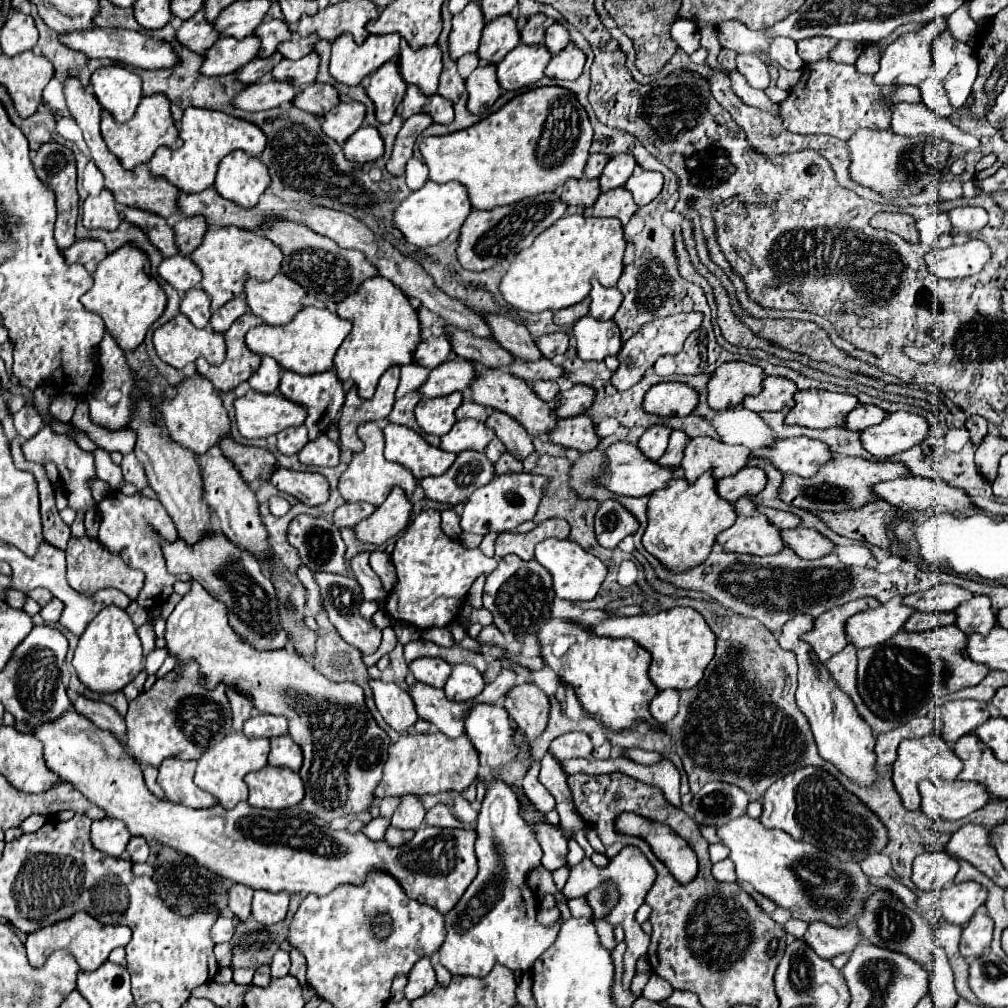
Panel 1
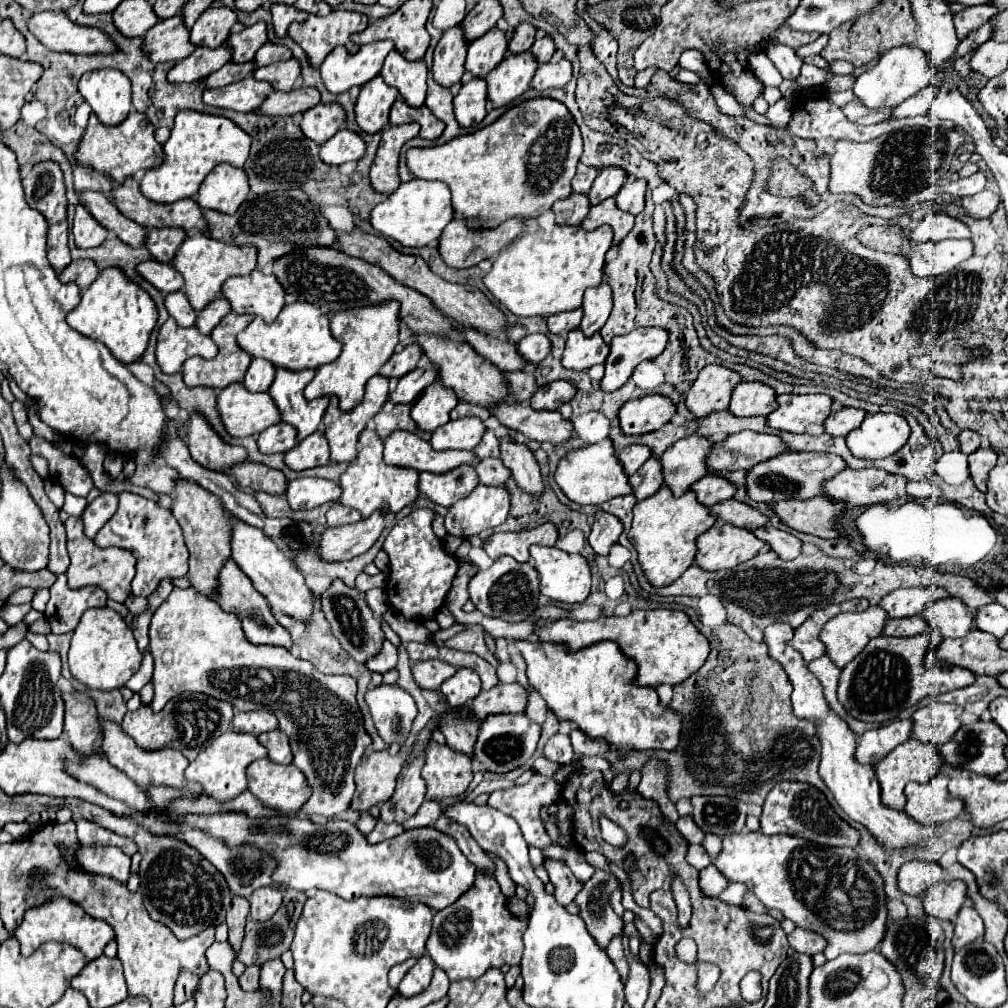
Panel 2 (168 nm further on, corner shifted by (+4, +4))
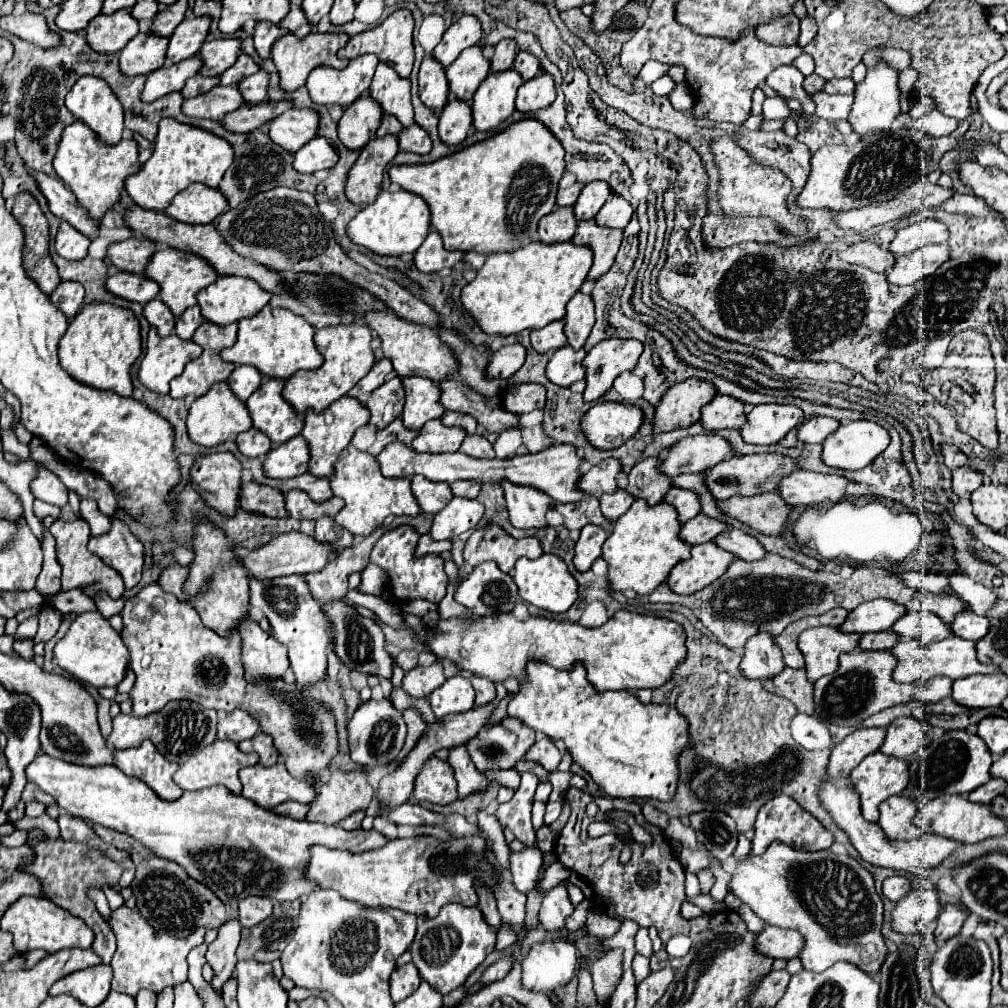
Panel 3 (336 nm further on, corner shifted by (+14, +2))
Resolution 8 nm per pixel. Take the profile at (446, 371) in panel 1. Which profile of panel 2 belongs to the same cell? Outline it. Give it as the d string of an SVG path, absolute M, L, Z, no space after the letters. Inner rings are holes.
M422 358L412 372L400 378L396 390L390 394L390 400L396 404L412 404L426 390L426 386L432 386L438 380L438 368L428 358Z

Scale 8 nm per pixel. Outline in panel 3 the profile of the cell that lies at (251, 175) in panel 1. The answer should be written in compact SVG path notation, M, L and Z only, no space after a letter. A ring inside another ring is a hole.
M192 184L188 190L180 192L172 200L164 214L184 224L208 224L216 216L220 216L226 206L228 202L218 188L210 188L206 184Z

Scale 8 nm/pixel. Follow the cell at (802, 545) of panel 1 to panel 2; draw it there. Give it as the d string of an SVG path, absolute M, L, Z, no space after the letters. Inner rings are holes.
M762 526L754 530L754 534L760 540L766 540L770 548L784 560L794 560L798 558L798 554L802 554L802 540L786 530L778 530L774 526Z

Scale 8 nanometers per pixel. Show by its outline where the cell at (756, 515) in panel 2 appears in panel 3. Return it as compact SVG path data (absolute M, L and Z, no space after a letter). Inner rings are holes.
M698 514L692 520L682 524L680 538L684 542L688 542L690 546L696 546L696 544L704 544L704 542L714 540L724 530L728 530L726 524L722 524L718 520L712 520L708 516L704 516L704 514Z

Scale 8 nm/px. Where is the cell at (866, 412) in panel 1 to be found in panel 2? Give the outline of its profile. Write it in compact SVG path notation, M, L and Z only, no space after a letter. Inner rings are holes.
M840 408L834 414L830 414L824 422L824 430L832 436L846 436L852 430L856 430L856 426L866 418L864 410L858 408Z

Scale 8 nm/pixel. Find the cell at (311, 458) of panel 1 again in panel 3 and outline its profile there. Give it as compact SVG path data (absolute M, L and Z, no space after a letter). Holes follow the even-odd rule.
M298 434L294 440L288 440L266 454L262 464L264 476L268 478L294 478L308 470L310 450L306 440Z

